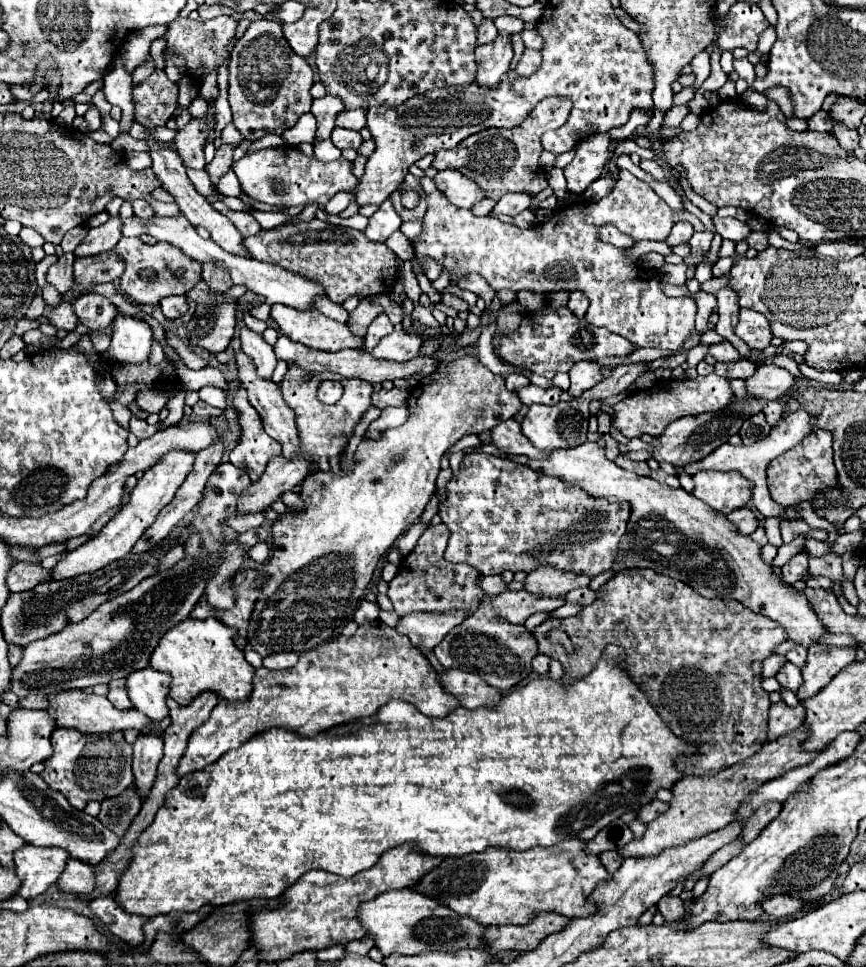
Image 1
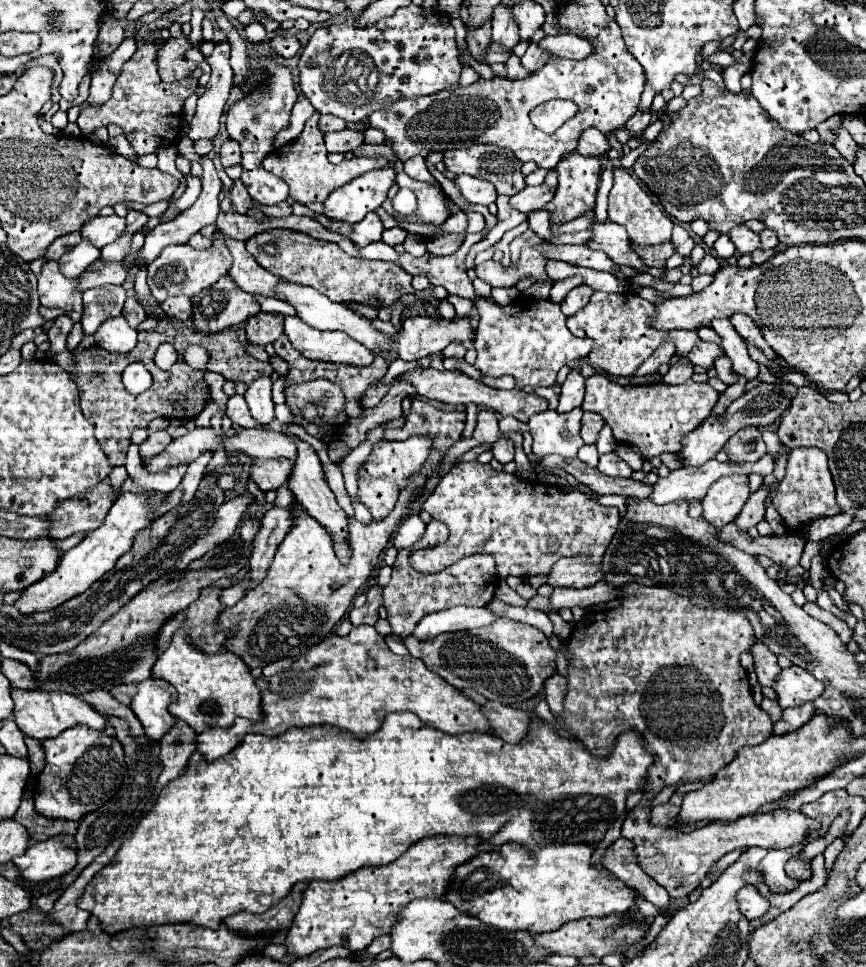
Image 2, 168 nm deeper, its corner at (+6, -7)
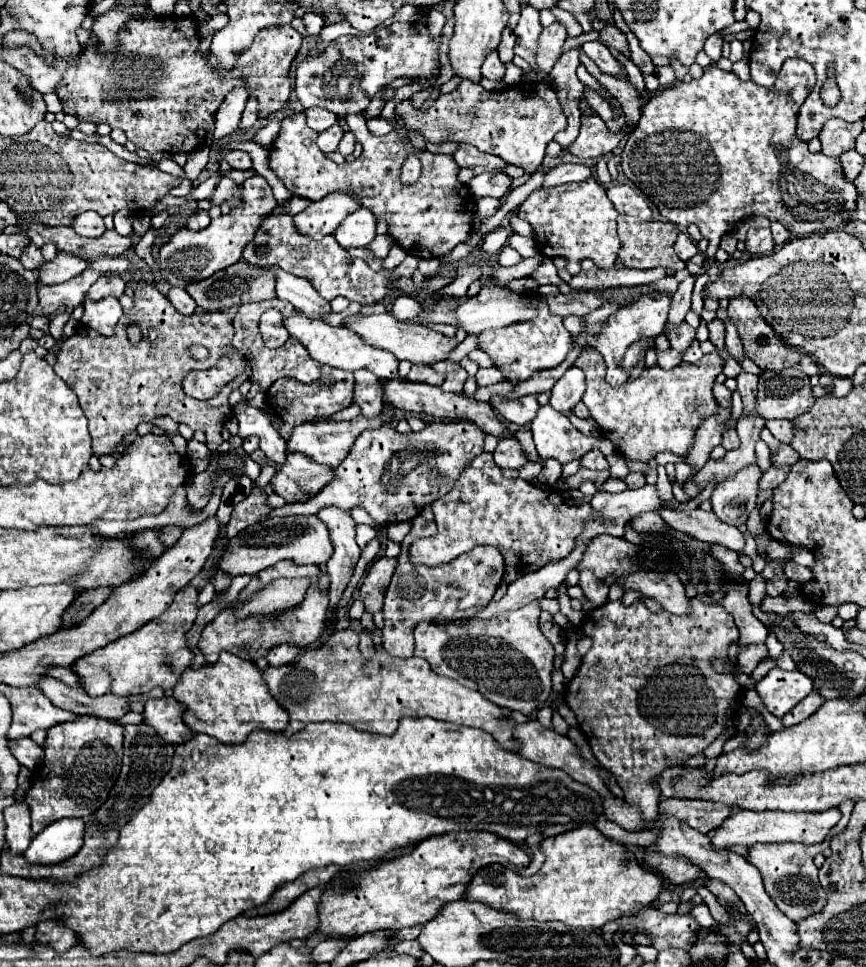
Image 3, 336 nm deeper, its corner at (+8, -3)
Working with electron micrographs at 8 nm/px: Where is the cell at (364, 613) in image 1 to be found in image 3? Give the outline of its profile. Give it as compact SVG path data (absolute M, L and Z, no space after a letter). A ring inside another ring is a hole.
M381 557L367 571L359 593L361 593L361 599L369 613L377 613L383 609L383 597L391 583L393 573L395 573L395 565L397 565L397 559Z

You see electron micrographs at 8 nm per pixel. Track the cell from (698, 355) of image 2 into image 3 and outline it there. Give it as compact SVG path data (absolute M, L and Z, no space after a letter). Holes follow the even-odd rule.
M681 323L679 327L667 327L667 337L669 337L669 341L671 341L671 347L673 349L677 349L677 351L685 351L689 345L691 345L691 341L695 339L695 329L691 327L691 325L687 325L687 323Z

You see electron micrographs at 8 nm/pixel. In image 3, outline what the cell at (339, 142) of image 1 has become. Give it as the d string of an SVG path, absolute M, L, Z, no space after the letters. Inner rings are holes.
M333 125L333 127L329 127L327 131L319 133L317 145L319 145L319 149L321 149L323 153L331 153L331 151L337 149L341 137L343 137L343 129L341 129L339 125Z

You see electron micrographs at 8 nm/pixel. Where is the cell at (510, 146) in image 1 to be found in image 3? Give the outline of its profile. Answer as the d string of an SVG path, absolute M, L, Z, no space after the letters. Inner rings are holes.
M463 145L455 151L455 161L459 167L469 167L469 169L475 169L479 165L479 153L473 145Z

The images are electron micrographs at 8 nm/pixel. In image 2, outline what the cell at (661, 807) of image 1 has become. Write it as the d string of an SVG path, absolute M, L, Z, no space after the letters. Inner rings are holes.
M671 803L657 805L657 807L653 807L653 811L651 811L649 823L651 823L651 825L671 825L671 821L675 821L677 813L679 813L679 809L677 809L675 805L671 805Z

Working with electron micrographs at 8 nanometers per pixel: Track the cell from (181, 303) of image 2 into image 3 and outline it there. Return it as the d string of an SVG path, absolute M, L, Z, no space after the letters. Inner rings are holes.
M173 287L169 293L167 293L167 299L173 303L173 307L183 313L183 315L193 315L195 309L197 309L197 303L191 299L191 295L181 289L181 287Z

